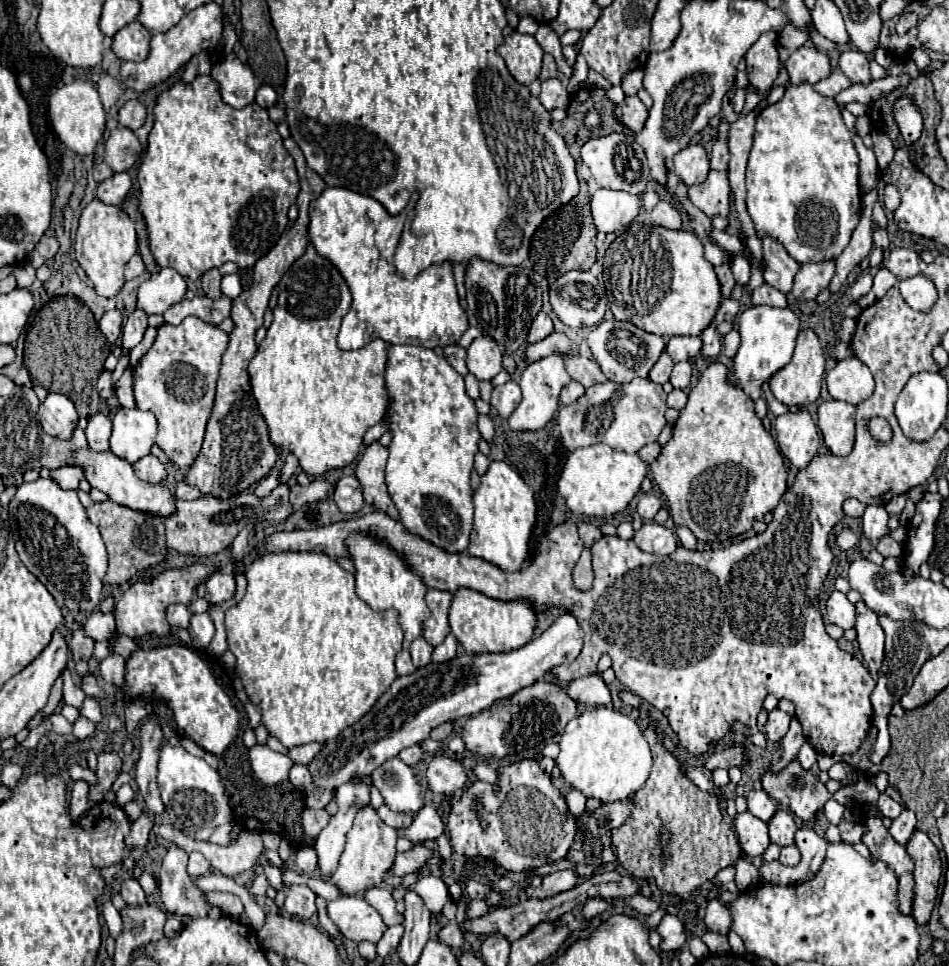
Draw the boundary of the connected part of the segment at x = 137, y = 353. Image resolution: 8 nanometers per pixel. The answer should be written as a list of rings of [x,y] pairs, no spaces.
[[[146,334],[144,336],[144,340],[130,352],[130,366],[132,368],[136,368],[136,364],[142,360],[142,356],[150,350],[150,346],[152,346],[152,342],[156,340],[156,334]]]

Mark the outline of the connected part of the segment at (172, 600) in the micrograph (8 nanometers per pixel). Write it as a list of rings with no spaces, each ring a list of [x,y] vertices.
[[[190,564],[186,568],[168,568],[150,580],[140,578],[132,582],[114,606],[116,632],[128,638],[142,638],[144,634],[168,634],[170,626],[166,622],[166,608],[170,604],[188,604],[194,598],[194,590],[216,570],[218,568],[206,564]]]

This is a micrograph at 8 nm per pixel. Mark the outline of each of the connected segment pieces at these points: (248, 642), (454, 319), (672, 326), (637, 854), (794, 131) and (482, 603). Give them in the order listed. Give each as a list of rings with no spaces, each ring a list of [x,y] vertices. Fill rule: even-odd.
[[[280,552],[280,554],[264,554],[256,558],[246,568],[246,580],[248,588],[244,598],[226,610],[226,634],[228,634],[228,646],[230,652],[236,656],[236,672],[242,678],[242,684],[248,692],[248,696],[260,706],[262,710],[262,724],[268,728],[270,734],[274,734],[286,748],[310,744],[310,742],[328,742],[334,740],[344,728],[350,724],[356,724],[374,704],[376,700],[390,688],[390,684],[396,680],[394,660],[396,654],[402,650],[404,644],[404,632],[398,624],[398,612],[386,610],[386,616],[382,612],[372,610],[364,600],[356,596],[354,590],[354,574],[346,572],[334,558],[318,552]]]
[[[326,188],[316,200],[310,202],[310,242],[314,244],[314,248],[318,248],[320,256],[326,256],[342,272],[352,292],[352,308],[344,316],[338,334],[338,346],[342,350],[358,350],[374,338],[382,338],[388,344],[418,344],[424,348],[444,348],[450,344],[458,344],[460,336],[468,328],[468,316],[460,306],[450,262],[442,262],[442,266],[432,264],[426,270],[418,272],[418,276],[414,278],[402,278],[396,274],[394,250],[400,242],[406,214],[408,210],[392,216],[378,200],[352,192],[348,188]]]
[[[632,222],[608,246],[604,256],[604,286],[610,310],[616,320],[628,320],[634,326],[656,336],[700,336],[716,316],[722,302],[720,282],[714,266],[704,258],[702,242],[696,234],[686,230],[668,230],[662,226],[648,226]]]
[[[652,726],[644,730],[644,736],[654,758],[652,772],[644,788],[632,796],[634,808],[626,822],[612,830],[612,846],[628,874],[644,880],[654,878],[660,890],[688,900],[696,888],[736,862],[740,846],[734,830],[724,824],[718,800],[678,772],[678,760],[662,746]]]
[[[800,84],[798,88],[786,88],[780,102],[766,106],[758,114],[754,146],[746,168],[746,206],[760,238],[776,238],[800,264],[838,258],[860,220],[862,200],[858,188],[858,154],[832,98],[818,94],[812,84]]]
[[[460,588],[450,604],[448,622],[452,634],[462,644],[466,652],[508,652],[514,648],[524,646],[536,630],[538,614],[532,604],[524,598],[518,600],[494,600],[482,592]]]

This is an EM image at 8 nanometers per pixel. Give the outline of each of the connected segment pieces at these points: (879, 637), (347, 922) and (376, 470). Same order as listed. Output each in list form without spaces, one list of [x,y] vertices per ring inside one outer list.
[[[862,600],[856,604],[858,618],[856,618],[856,632],[860,652],[868,664],[868,670],[876,674],[884,660],[884,632],[878,622],[878,614],[870,610]]]
[[[340,896],[328,902],[328,916],[338,926],[342,936],[354,942],[368,940],[378,944],[386,932],[382,916],[378,916],[378,912],[360,896]]]
[[[372,442],[366,446],[362,458],[356,464],[356,478],[362,484],[364,500],[374,504],[376,510],[386,512],[390,518],[398,518],[398,510],[386,490],[384,482],[384,466],[388,460],[388,448],[380,442]]]

